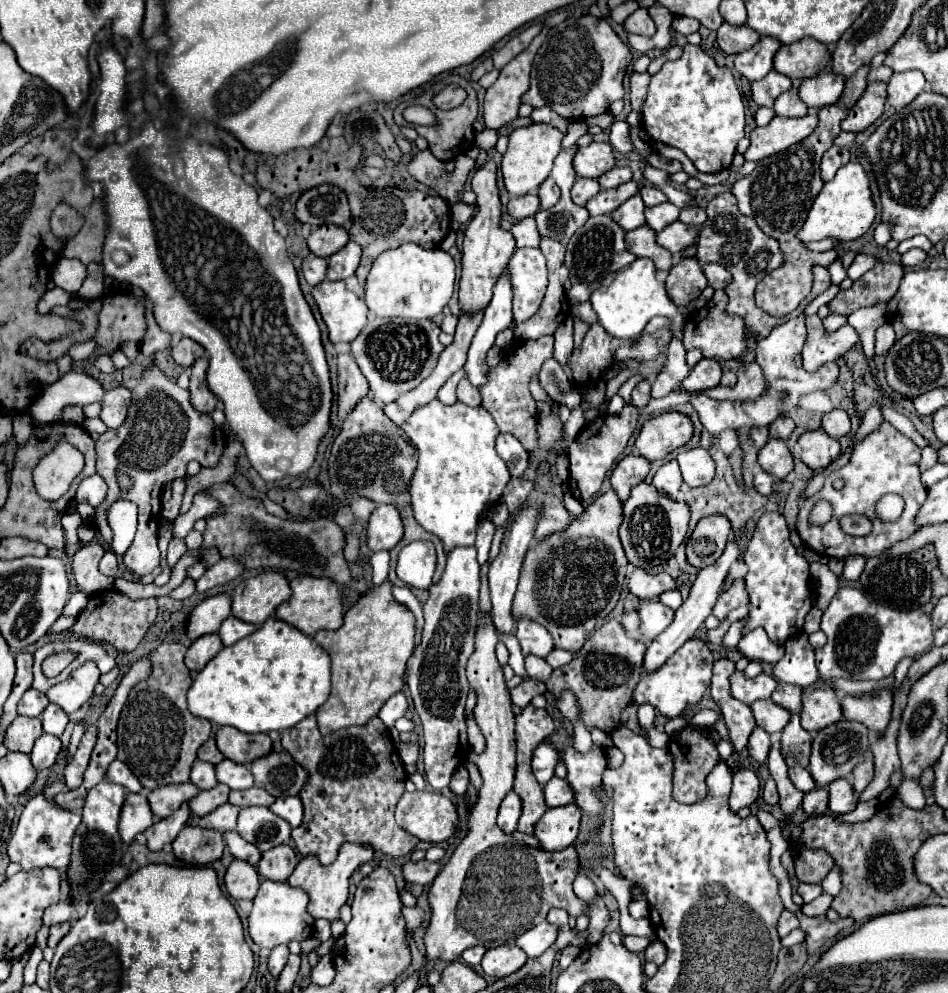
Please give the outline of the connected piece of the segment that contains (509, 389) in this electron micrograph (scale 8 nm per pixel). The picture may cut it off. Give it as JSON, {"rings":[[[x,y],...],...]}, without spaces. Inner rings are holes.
{"rings":[[[542,336],[538,340],[522,340],[510,352],[506,352],[496,368],[490,368],[486,384],[480,386],[482,408],[486,408],[496,420],[500,432],[510,432],[516,436],[528,454],[538,452],[538,418],[536,418],[536,402],[528,390],[530,380],[540,372],[544,360],[554,354],[554,336]]]}

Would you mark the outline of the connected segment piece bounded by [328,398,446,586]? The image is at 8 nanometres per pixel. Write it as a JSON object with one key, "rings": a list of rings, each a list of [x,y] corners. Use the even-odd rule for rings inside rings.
{"rings":[[[364,398],[352,410],[352,414],[346,416],[340,434],[336,436],[336,440],[332,444],[332,454],[328,460],[328,476],[330,476],[330,482],[342,484],[342,488],[348,494],[368,498],[376,504],[392,504],[400,512],[402,522],[404,522],[404,538],[396,544],[396,552],[390,552],[390,582],[396,586],[406,586],[396,576],[398,552],[414,540],[430,540],[436,544],[438,564],[436,564],[436,578],[432,578],[432,582],[440,580],[440,576],[444,572],[444,564],[446,564],[446,554],[442,550],[442,542],[436,536],[432,536],[430,532],[424,532],[424,528],[420,528],[420,524],[416,524],[416,520],[412,516],[412,508],[408,504],[408,484],[410,484],[414,470],[416,470],[416,450],[408,442],[408,436],[404,436],[404,432],[392,420],[388,420],[388,416],[384,416],[380,406],[376,406],[368,398]]]}

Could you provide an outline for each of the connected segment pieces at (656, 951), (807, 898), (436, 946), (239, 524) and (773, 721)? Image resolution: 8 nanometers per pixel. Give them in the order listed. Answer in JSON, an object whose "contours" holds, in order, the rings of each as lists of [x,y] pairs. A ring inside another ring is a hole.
{"contours":[[[[652,942],[648,948],[646,948],[646,962],[654,962],[654,964],[664,964],[664,960],[666,960],[666,948],[664,948],[664,944],[662,942]]],[[[800,884],[798,894],[804,898],[804,902],[812,902],[814,898],[818,898],[822,894],[822,888],[820,888],[820,884]]],[[[482,616],[476,630],[476,652],[468,660],[466,674],[478,696],[474,718],[486,738],[486,752],[480,756],[472,754],[470,760],[476,762],[484,784],[478,792],[478,802],[470,812],[470,830],[466,838],[460,842],[428,890],[432,918],[424,944],[426,964],[430,968],[434,968],[438,962],[458,960],[466,948],[476,944],[488,948],[514,942],[522,932],[544,922],[550,908],[564,908],[570,916],[582,914],[582,900],[572,892],[572,882],[578,870],[578,854],[574,846],[568,846],[562,852],[534,852],[534,848],[504,834],[496,824],[498,806],[506,792],[512,790],[516,772],[512,702],[502,668],[494,654],[498,640],[500,638],[490,616]],[[466,928],[476,928],[478,938]]],[[[216,484],[208,490],[216,496],[224,506],[226,514],[208,518],[208,526],[204,530],[204,542],[198,550],[188,550],[178,564],[172,568],[172,576],[168,586],[178,588],[186,580],[186,570],[200,562],[202,550],[216,548],[222,558],[228,556],[242,556],[248,568],[278,568],[278,570],[292,570],[310,576],[328,576],[340,588],[346,586],[350,580],[348,562],[342,556],[342,528],[330,520],[310,520],[310,522],[292,522],[282,520],[266,512],[264,504],[256,498],[248,498],[240,494],[232,484]]],[[[756,700],[756,702],[750,704],[750,708],[754,712],[756,724],[760,728],[764,728],[768,734],[780,732],[788,724],[788,720],[790,720],[790,712],[780,708],[772,700]]]]}

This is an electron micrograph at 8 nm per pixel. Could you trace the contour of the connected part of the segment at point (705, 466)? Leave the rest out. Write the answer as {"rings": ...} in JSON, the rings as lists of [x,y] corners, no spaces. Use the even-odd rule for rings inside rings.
{"rings":[[[692,448],[678,454],[678,464],[682,470],[682,478],[688,486],[698,488],[708,484],[714,478],[714,460],[704,448]]]}

